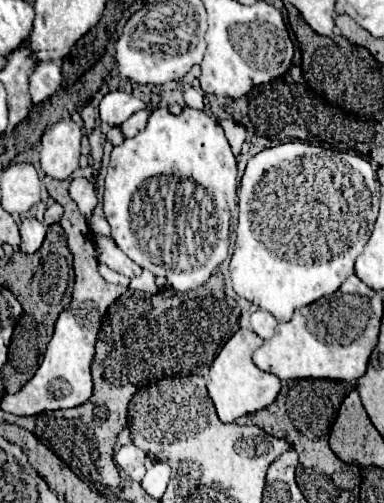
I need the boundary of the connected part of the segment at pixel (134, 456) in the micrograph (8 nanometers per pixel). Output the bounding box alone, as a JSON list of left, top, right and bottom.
[115,444,145,482]

